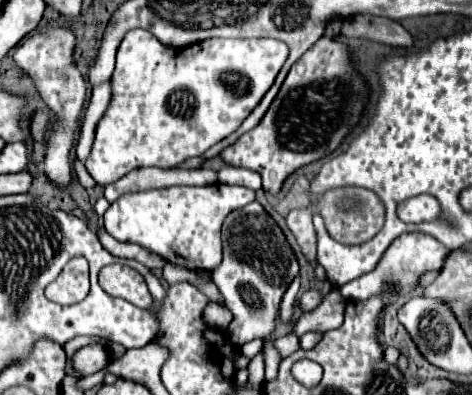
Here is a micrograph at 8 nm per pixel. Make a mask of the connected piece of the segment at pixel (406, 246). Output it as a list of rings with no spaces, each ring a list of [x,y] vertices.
[[[406,233],[398,237],[394,245],[390,245],[390,249],[384,253],[382,261],[376,265],[374,271],[358,277],[358,281],[348,281],[346,285],[340,285],[338,291],[342,293],[344,299],[368,299],[372,295],[382,295],[384,283],[394,283],[394,285],[400,285],[400,295],[408,295],[426,271],[440,269],[444,265],[444,259],[448,253],[450,251],[440,241],[436,241],[426,233]]]

